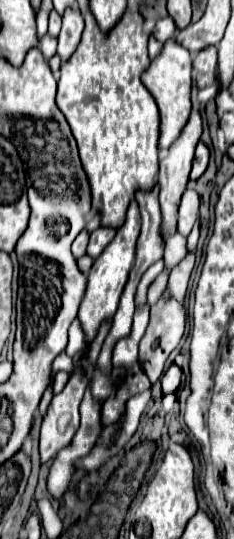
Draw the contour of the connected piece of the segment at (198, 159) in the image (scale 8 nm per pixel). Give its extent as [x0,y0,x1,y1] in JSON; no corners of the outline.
[191,143,209,179]

